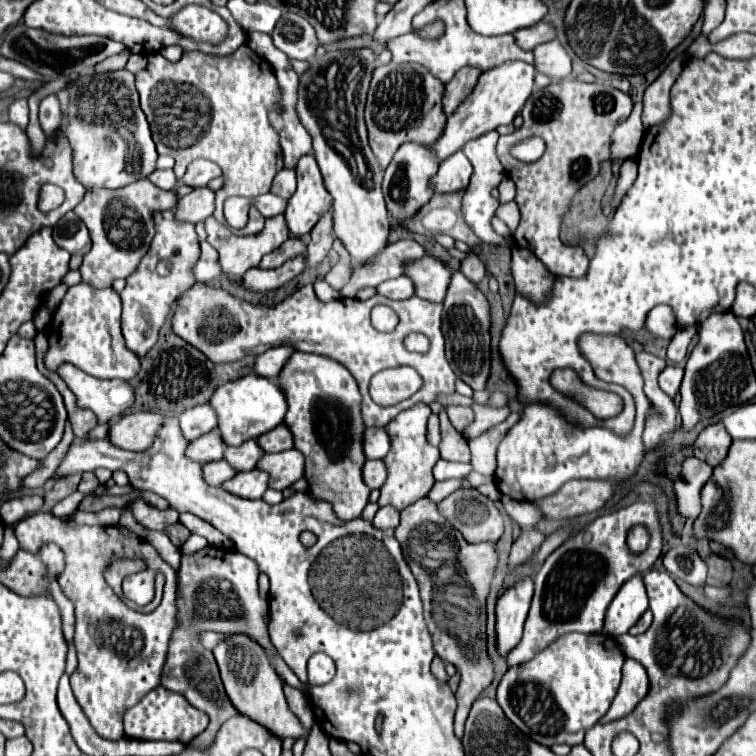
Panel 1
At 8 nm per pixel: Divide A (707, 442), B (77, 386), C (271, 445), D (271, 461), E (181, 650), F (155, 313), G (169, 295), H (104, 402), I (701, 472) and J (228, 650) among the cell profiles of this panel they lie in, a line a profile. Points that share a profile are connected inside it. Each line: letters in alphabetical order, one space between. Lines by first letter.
A
B H
C
D
E
F G
I
J

